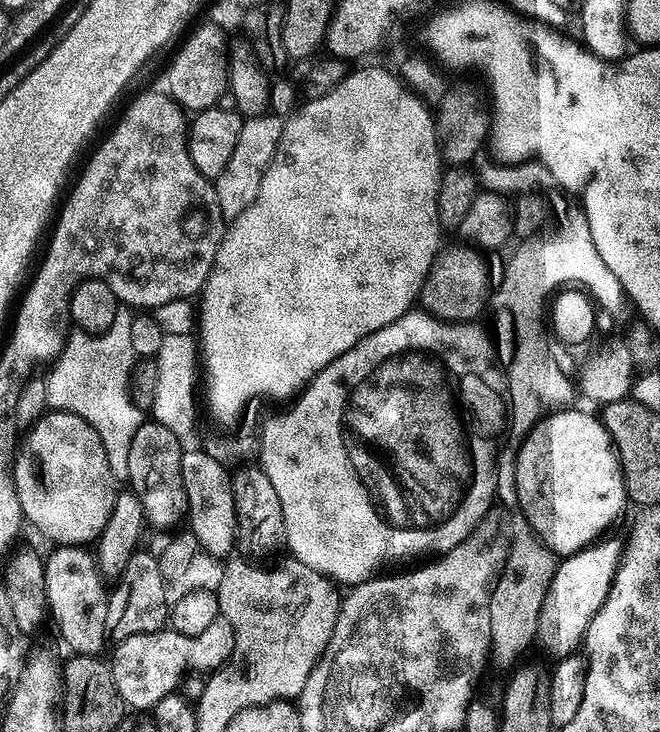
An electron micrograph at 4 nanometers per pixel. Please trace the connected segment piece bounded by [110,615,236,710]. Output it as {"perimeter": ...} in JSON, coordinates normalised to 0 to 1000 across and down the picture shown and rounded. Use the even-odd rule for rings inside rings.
{"perimeter":[[[335,840],[302,866],[265,861],[203,866],[203,872],[180,876],[167,895],[173,937],[179,937],[179,948],[195,969],[235,969],[245,954],[262,949],[271,941],[273,930],[286,915],[309,921],[333,913],[352,896],[356,881],[355,855],[348,855],[348,850]]]}

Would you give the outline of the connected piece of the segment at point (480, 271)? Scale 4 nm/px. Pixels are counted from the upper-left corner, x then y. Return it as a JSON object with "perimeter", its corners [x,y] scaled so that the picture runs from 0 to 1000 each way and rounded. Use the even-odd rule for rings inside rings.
{"perimeter":[[[709,336],[697,337],[703,339],[674,337],[671,343],[668,343],[659,358],[656,358],[655,366],[650,369],[648,377],[642,383],[642,388],[636,392],[636,403],[633,406],[635,419],[641,422],[641,425],[682,444],[706,443],[720,439],[723,436],[720,432],[738,418],[739,410],[742,415],[742,393],[739,399],[739,366],[733,362],[732,355],[726,350],[729,346]]]}

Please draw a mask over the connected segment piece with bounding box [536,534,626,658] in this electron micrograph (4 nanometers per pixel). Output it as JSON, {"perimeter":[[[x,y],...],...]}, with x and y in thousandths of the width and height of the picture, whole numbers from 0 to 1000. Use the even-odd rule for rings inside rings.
{"perimeter":[[[917,731],[880,754],[853,761],[842,772],[842,783],[821,822],[818,848],[812,857],[817,878],[824,878],[832,893],[841,899],[868,895],[883,881],[885,867],[900,839],[906,839],[924,811],[948,750],[947,739],[927,731]]]}

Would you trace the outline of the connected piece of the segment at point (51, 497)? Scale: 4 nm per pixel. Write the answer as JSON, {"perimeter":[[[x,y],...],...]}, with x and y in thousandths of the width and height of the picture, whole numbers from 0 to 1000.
{"perimeter":[[[83,560],[68,561],[44,585],[29,602],[18,635],[38,712],[85,746],[133,746],[150,739],[161,713],[167,713],[179,671],[155,598],[124,571]]]}

